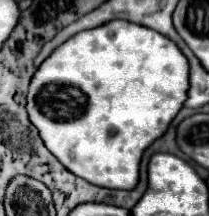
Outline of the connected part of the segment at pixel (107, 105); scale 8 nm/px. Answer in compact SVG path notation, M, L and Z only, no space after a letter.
M113 20L63 42L35 72L27 112L49 152L79 178L103 188L133 190L143 152L161 138L189 90L189 60L167 36Z

